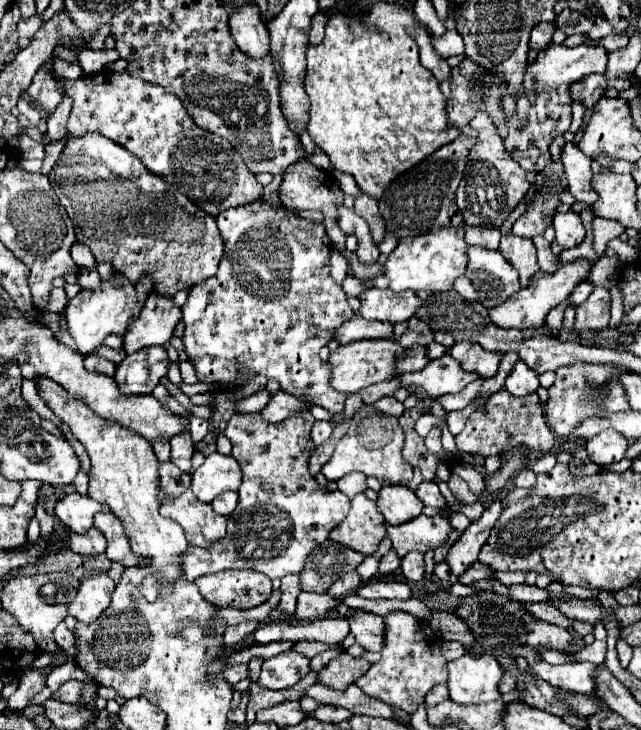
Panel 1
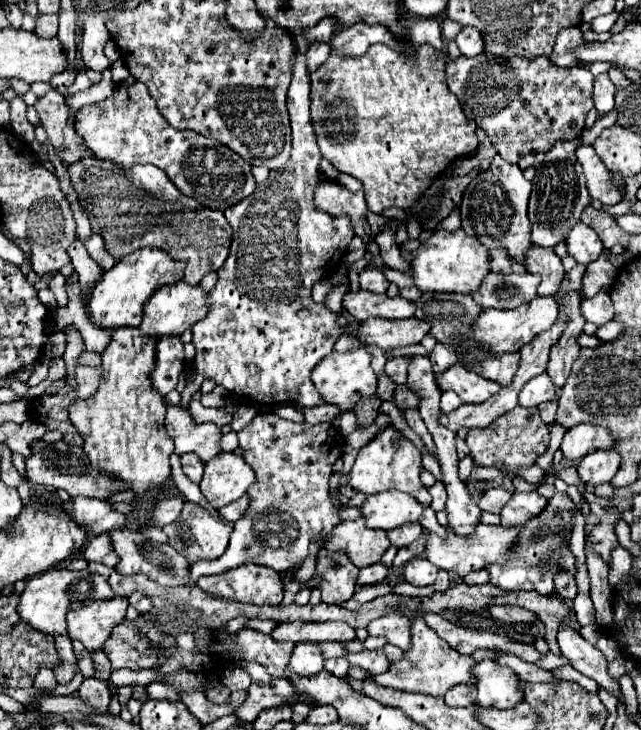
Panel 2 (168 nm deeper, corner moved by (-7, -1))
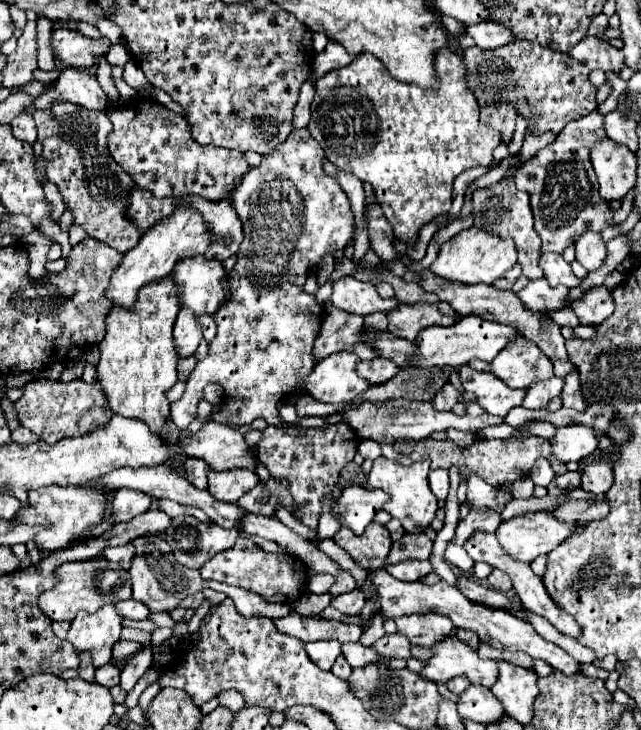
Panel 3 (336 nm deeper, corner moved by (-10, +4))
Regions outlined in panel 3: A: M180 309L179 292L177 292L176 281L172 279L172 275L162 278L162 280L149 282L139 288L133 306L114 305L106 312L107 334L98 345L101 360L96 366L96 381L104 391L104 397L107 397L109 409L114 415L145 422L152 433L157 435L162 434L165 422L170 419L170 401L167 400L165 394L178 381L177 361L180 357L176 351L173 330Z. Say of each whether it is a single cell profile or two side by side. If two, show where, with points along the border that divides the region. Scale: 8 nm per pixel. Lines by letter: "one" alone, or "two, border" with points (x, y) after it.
A: one

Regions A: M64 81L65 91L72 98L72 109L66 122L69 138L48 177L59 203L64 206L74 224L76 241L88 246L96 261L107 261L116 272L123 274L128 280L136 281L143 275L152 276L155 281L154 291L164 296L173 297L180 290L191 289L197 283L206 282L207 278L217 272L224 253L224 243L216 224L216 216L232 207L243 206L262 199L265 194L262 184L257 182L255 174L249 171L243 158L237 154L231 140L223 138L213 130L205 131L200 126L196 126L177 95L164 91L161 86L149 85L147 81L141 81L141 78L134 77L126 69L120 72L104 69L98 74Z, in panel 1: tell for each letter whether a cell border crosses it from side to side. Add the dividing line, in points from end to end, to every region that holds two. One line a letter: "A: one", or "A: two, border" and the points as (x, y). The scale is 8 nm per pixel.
A: two, border (69, 137), (96, 133), (112, 139), (132, 153), (150, 171), (215, 217)

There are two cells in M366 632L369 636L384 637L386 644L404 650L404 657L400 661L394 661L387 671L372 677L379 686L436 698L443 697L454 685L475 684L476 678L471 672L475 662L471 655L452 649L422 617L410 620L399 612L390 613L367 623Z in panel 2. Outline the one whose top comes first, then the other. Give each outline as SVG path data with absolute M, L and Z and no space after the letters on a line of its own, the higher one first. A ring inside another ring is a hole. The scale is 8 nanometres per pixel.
M390 613L367 623L366 632L370 636L384 637L386 644L394 645L407 651L411 645L411 620L401 613Z
M422 617L411 620L410 635L411 645L404 651L404 657L391 663L384 673L374 675L372 680L376 684L398 691L431 695L434 698L443 697L454 685L475 684L476 678L471 672L475 662L471 655L460 654L452 649Z

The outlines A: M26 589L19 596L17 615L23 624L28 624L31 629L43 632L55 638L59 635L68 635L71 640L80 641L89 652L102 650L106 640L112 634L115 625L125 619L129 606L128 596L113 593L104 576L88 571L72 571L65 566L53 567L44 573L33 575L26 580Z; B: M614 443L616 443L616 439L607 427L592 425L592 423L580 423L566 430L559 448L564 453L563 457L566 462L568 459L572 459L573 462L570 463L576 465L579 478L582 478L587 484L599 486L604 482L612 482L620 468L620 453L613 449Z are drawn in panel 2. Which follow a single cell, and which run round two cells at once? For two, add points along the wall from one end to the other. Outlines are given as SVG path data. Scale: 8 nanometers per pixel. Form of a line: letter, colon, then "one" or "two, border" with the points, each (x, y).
A: two, border (114, 595), (94, 600), (79, 608), (71, 609), (65, 615), (67, 634)
B: two, border (612, 448), (593, 450), (575, 464)

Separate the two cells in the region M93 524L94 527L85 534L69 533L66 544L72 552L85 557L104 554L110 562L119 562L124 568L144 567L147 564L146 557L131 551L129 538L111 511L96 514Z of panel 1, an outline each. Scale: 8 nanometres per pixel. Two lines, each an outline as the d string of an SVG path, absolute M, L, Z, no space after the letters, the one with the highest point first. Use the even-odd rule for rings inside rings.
M111 511L96 514L93 524L106 540L104 556L110 562L119 562L124 568L144 567L147 564L146 557L135 555L131 551L129 538L126 537L120 521Z
M96 527L89 528L85 534L69 533L66 544L72 552L85 557L96 557L106 550L106 540Z

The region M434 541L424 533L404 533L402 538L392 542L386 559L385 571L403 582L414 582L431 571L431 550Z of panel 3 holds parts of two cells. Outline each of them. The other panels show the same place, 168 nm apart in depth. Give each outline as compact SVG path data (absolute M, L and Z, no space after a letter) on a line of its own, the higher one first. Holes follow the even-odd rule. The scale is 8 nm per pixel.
M404 533L402 538L392 542L386 563L397 564L411 559L428 560L434 541L424 533Z
M411 559L397 564L386 563L385 571L393 578L403 582L414 582L427 576L431 571L431 562L428 560Z

